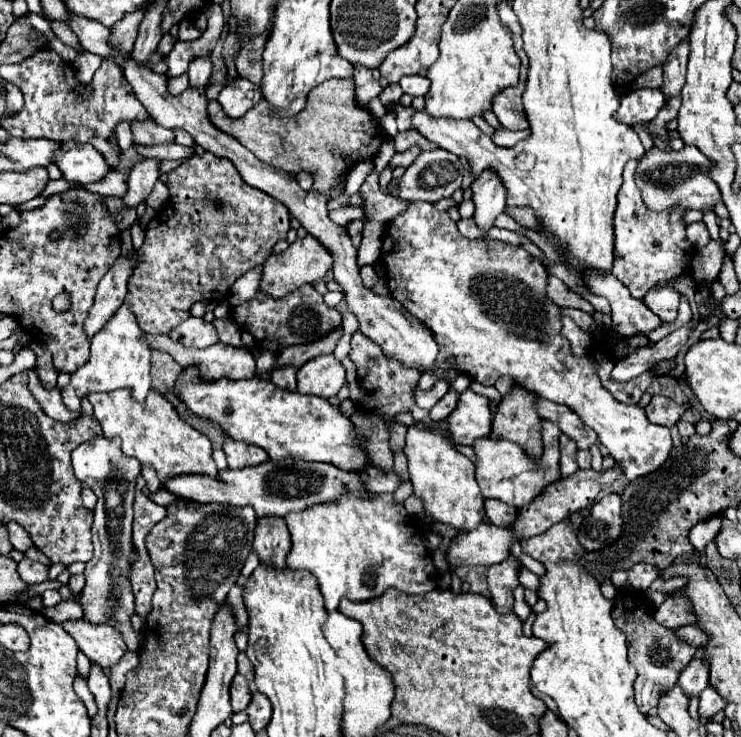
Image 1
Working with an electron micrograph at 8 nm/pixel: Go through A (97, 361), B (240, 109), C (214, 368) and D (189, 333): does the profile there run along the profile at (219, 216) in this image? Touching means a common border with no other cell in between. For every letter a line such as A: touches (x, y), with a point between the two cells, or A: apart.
A: touches (135, 317)
B: apart
C: touches (156, 334)
D: touches (178, 324)

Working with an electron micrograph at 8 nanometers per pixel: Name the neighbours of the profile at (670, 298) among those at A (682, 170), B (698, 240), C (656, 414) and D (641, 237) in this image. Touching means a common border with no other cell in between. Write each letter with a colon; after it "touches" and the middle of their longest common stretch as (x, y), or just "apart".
A: apart
B: apart
C: apart
D: touches (649, 290)

